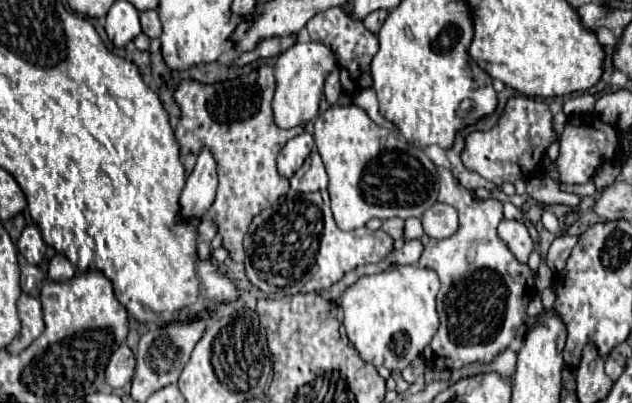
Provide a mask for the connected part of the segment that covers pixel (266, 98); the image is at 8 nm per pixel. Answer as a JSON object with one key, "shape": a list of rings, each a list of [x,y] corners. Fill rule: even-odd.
{"shape":[[[262,64],[256,68],[256,80],[254,80],[254,72],[246,76],[238,76],[234,80],[224,80],[224,82],[214,82],[214,84],[202,84],[198,80],[186,78],[186,80],[180,80],[178,86],[174,88],[174,102],[180,108],[180,122],[174,134],[176,134],[176,142],[180,144],[180,152],[200,154],[200,148],[208,148],[216,160],[218,194],[212,208],[206,214],[206,220],[216,224],[218,234],[222,236],[222,246],[228,250],[230,256],[234,256],[234,252],[242,248],[242,238],[248,232],[252,218],[260,214],[262,210],[270,208],[282,194],[288,192],[288,180],[276,172],[276,156],[290,138],[304,132],[302,126],[296,126],[294,130],[278,130],[278,126],[274,126],[272,122],[274,86],[276,86],[276,80],[274,80],[272,66]]]}

